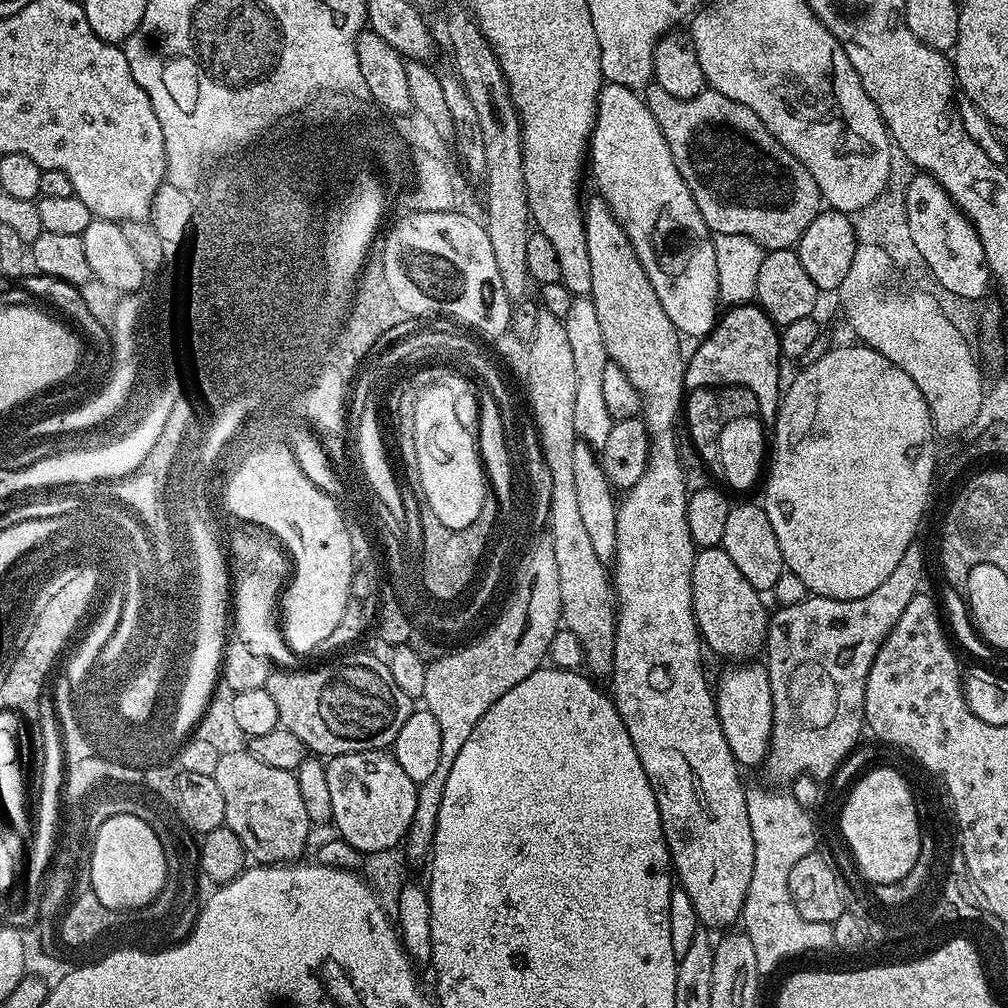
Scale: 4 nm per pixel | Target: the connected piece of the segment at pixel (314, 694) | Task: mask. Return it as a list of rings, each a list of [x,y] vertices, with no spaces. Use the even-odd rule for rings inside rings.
[[[369,654],[369,656],[356,656],[353,660],[344,660],[341,664],[328,664],[325,668],[312,668],[309,672],[301,670],[273,670],[266,685],[270,698],[274,698],[274,703],[278,705],[278,718],[280,727],[291,730],[295,736],[302,738],[302,742],[308,747],[309,753],[320,758],[331,758],[342,754],[354,754],[355,752],[379,752],[387,749],[398,738],[398,730],[406,726],[406,718],[414,710],[414,701],[392,681],[392,675],[387,666],[382,663],[379,656]]]

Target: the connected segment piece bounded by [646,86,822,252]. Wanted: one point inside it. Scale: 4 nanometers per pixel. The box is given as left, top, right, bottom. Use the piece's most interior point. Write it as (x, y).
(743, 180)

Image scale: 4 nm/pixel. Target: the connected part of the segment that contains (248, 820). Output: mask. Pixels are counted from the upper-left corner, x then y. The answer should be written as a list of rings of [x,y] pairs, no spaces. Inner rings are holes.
[[[243,750],[221,755],[215,777],[226,802],[224,823],[238,834],[238,842],[256,864],[290,864],[303,857],[300,855],[308,844],[310,821],[295,772],[266,766]]]

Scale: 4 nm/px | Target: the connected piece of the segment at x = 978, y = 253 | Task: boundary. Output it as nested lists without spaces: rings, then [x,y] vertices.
[[[916,174],[904,189],[906,222],[910,222],[910,238],[924,260],[927,275],[932,275],[952,296],[976,300],[990,288],[990,273],[984,262],[982,242],[964,211],[952,201],[950,194],[927,174]]]

